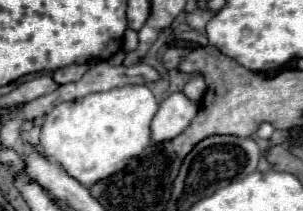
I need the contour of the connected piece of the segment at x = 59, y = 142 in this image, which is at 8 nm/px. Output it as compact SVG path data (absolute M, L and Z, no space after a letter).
M123 86L95 92L75 102L61 102L45 116L39 142L49 158L53 158L71 178L89 188L123 170L131 158L137 158L149 146L149 124L157 106L147 86Z

